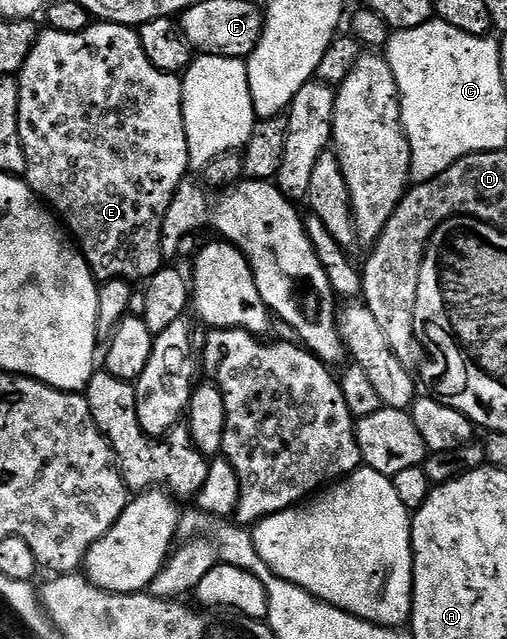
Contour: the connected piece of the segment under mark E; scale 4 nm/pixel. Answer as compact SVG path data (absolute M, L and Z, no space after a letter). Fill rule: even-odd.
M104 21L90 22L87 29L79 33L63 33L45 29L38 34L31 53L23 61L17 80L17 136L21 138L21 148L25 154L25 174L23 176L33 194L40 197L51 208L58 220L67 228L87 265L98 280L124 279L126 281L147 281L163 266L161 254L161 222L165 220L167 209L179 189L179 185L187 178L190 170L187 153L187 133L183 125L183 89L181 79L166 71L155 69L151 61L147 61L147 53L143 53L141 36L134 28L125 27L121 23Z

